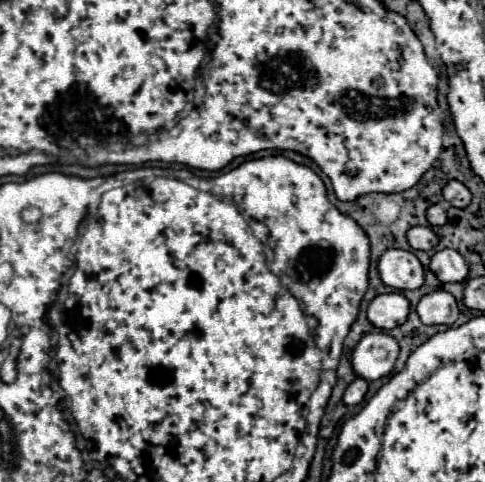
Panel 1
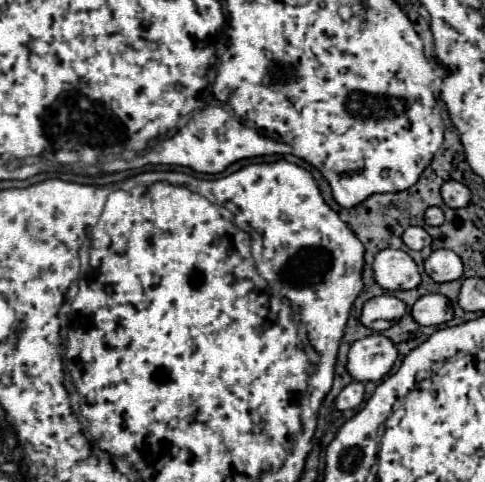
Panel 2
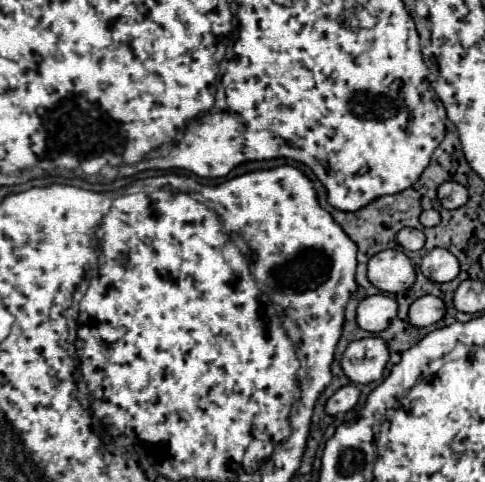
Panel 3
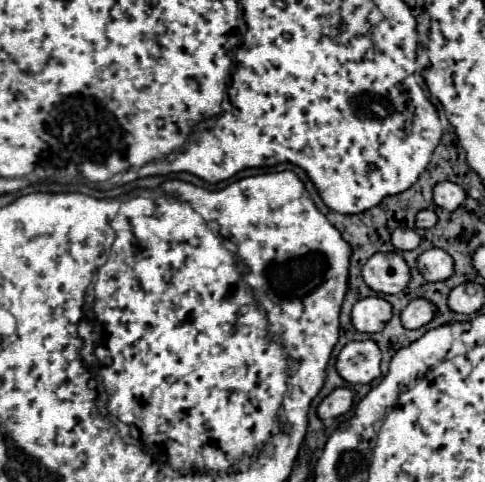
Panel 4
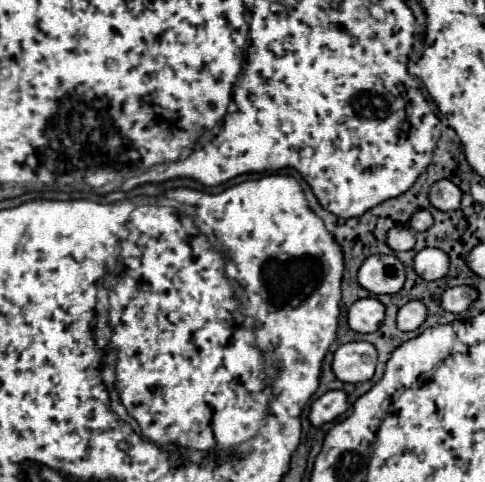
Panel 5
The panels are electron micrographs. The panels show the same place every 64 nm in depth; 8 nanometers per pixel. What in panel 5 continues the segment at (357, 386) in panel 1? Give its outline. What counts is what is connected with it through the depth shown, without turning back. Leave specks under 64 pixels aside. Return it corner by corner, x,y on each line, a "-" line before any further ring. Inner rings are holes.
330,390
324,396
320,396
318,400
314,400
308,420
314,428
320,428
326,422
332,422
334,418
338,418
342,412
346,412
348,402
346,402
346,394
342,390

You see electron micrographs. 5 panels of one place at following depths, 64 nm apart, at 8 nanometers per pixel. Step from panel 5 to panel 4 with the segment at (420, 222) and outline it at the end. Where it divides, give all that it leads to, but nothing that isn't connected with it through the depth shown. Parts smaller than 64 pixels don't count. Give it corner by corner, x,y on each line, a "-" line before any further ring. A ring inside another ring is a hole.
420,210
416,214
416,228
432,228
436,224
436,214
432,210

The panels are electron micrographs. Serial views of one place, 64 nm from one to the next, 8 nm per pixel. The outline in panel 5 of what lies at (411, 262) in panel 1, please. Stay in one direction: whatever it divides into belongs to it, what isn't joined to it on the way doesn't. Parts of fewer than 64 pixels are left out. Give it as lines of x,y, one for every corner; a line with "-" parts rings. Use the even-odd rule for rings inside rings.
368,256
358,270
358,282
372,294
394,294
404,284
404,266
396,256

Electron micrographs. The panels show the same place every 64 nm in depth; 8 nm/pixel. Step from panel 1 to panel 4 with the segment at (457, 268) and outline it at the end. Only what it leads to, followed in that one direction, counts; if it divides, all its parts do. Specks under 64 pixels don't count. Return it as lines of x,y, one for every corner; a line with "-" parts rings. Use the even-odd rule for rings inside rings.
430,248
418,256
416,266
418,266
418,272
428,282
440,282
440,280
446,280
448,276
452,276
454,260
448,252
440,250
440,248

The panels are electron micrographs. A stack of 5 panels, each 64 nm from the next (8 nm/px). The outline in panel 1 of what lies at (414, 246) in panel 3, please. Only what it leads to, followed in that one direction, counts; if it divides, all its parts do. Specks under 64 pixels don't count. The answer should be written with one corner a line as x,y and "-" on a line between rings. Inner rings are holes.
424,226
410,228
406,238
414,250
426,250
428,252
438,244
438,236
432,232
432,228
424,228

